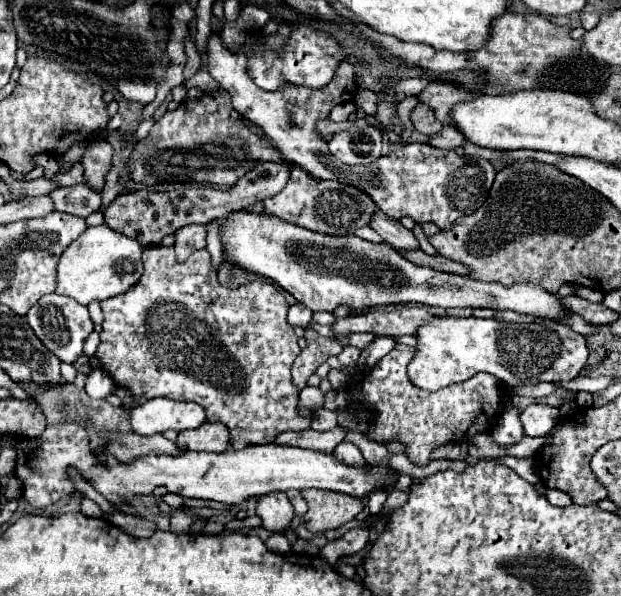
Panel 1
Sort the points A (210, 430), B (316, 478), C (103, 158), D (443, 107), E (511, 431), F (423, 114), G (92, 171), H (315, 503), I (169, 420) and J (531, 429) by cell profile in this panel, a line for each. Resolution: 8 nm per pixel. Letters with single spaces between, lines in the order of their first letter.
A
B
C G
D
E
F
H
I
J

